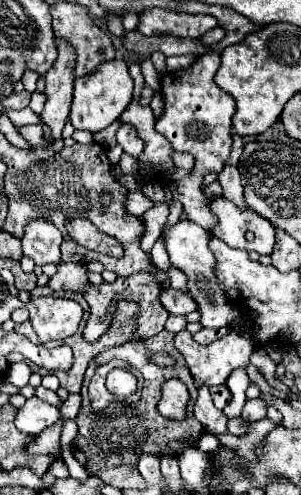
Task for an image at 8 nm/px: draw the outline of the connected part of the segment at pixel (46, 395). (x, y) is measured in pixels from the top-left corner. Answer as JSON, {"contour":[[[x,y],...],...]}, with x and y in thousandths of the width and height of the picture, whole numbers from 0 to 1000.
{"contour":[[[126,778],[126,782],[113,786],[113,798],[120,798],[126,806],[140,806],[140,810],[166,814],[166,818],[199,818],[199,806],[193,806],[193,798],[186,798],[179,790],[166,790],[166,786],[146,786],[140,778]]]}

